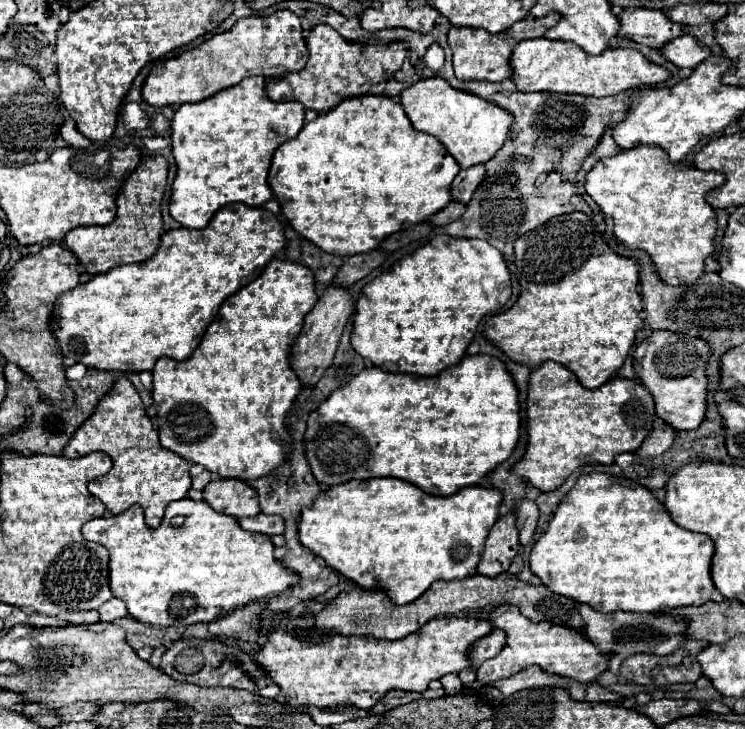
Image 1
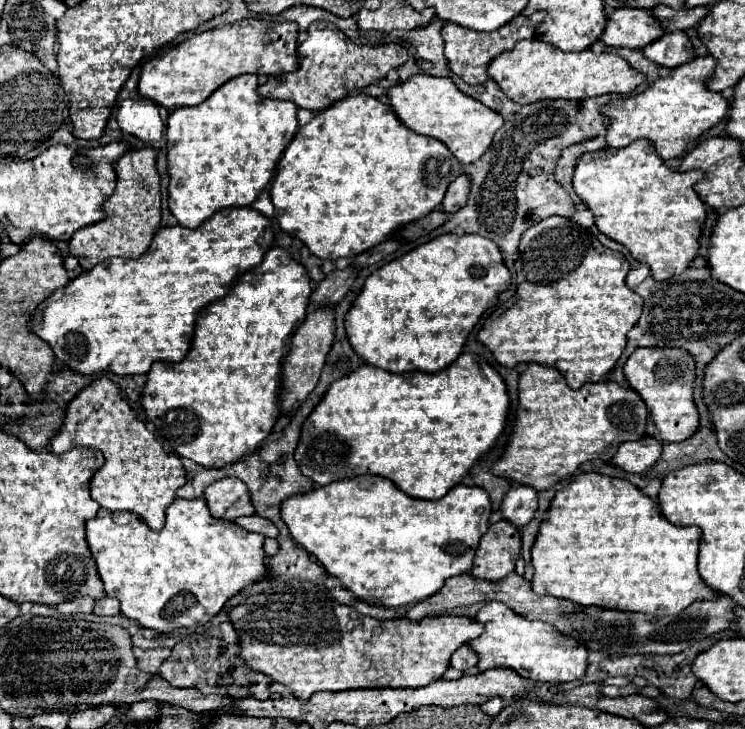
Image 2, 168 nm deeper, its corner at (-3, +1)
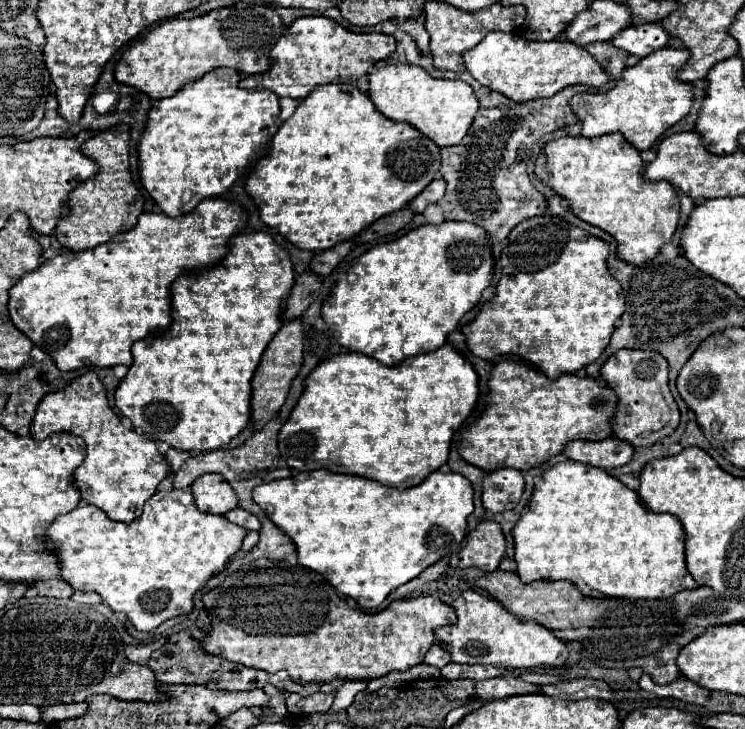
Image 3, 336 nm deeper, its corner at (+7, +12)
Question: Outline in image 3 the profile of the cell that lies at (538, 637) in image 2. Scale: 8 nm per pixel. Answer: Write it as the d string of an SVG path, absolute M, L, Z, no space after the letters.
M465 590L451 604L457 612L453 626L435 628L435 638L451 654L451 662L457 664L491 664L503 668L535 668L535 666L563 666L569 650L547 628L537 622L521 620L495 598L483 596L475 590Z

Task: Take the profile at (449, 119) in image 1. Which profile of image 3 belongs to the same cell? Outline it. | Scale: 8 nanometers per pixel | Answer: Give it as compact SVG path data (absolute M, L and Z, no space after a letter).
M387 64L375 68L369 74L367 94L383 116L411 124L441 148L459 144L479 110L479 102L469 84L461 80L435 80L423 68L413 64Z

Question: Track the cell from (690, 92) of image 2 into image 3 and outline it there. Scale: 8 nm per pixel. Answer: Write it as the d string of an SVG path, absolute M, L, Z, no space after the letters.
M663 48L645 56L635 66L625 68L625 72L611 90L573 96L571 108L577 120L581 120L583 124L581 136L593 138L609 132L621 132L633 148L649 150L665 130L677 124L691 110L691 86L677 80L677 72L687 62L687 58L687 50Z

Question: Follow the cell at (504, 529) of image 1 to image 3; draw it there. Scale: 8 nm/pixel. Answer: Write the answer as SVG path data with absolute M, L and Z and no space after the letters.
M493 520L479 522L475 530L469 532L467 542L459 554L449 560L451 568L479 568L483 572L493 572L505 556L505 536L501 526Z

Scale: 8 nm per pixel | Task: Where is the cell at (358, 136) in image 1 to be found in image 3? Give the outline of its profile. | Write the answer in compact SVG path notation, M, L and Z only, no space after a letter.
M329 84L329 86L321 86L321 88L315 88L313 92L309 92L309 96L305 100L299 102L299 106L295 108L293 116L289 120L285 120L277 134L273 136L271 140L271 146L269 146L269 152L259 158L253 166L253 170L249 172L247 180L245 180L245 192L253 198L253 202L257 204L259 208L259 216L261 220L271 226L271 228L277 228L277 232L281 236L285 236L291 244L295 244L297 248L301 250L327 250L327 248L333 248L335 244L343 242L343 240L351 240L355 234L359 234L361 230L365 230L367 226L371 226L375 220L395 212L395 210L401 210L405 208L419 192L423 192L423 188L433 180L437 178L437 172L439 172L439 166L441 166L441 156L439 156L439 146L433 144L433 140L425 138L419 130L415 130L413 126L405 124L405 122L395 122L395 120L389 120L385 118L375 106L373 102L369 100L367 94L359 92L357 88L351 88L347 92L347 88L341 90L341 84Z

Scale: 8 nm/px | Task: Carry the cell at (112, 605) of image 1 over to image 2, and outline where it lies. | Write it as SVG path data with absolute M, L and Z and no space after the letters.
M111 597L101 599L101 601L95 603L93 613L95 613L95 615L119 615L119 613L121 613L121 611L119 611L119 601L117 601L117 599L111 599Z

